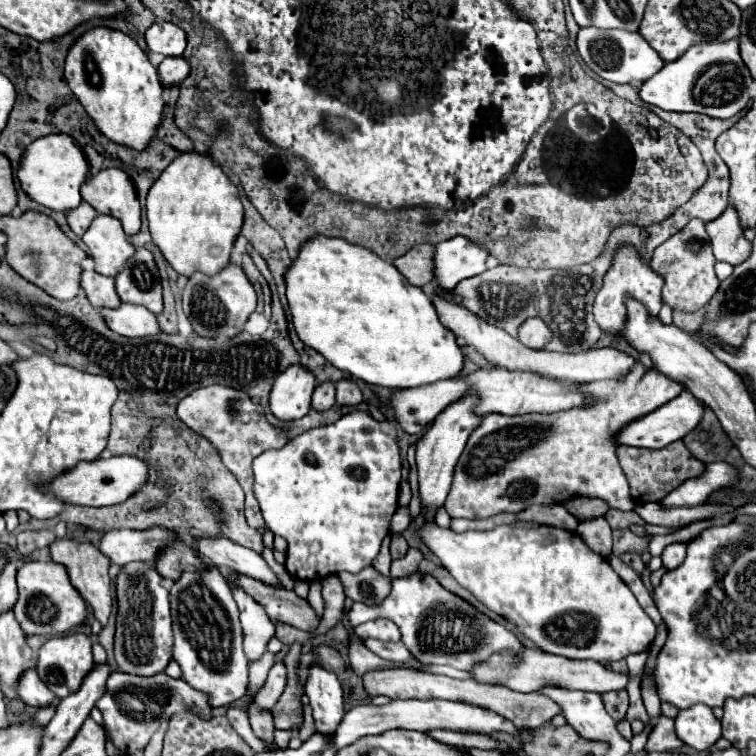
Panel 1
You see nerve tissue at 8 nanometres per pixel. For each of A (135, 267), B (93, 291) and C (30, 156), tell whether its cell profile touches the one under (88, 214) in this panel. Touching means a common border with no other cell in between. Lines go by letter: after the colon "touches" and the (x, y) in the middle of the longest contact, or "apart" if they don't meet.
A: apart
B: apart
C: touches (74, 208)

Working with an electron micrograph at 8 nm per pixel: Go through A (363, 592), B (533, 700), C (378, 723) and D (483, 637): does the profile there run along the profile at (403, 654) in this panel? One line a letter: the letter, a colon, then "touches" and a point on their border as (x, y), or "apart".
A: apart
B: touches (408, 665)
C: apart
D: touches (411, 652)

